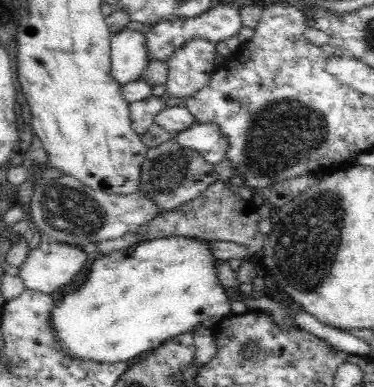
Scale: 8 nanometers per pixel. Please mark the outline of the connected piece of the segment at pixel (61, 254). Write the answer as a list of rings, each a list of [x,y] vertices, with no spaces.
[[[44,239],[19,267],[25,289],[52,295],[71,284],[88,260],[82,249]]]

